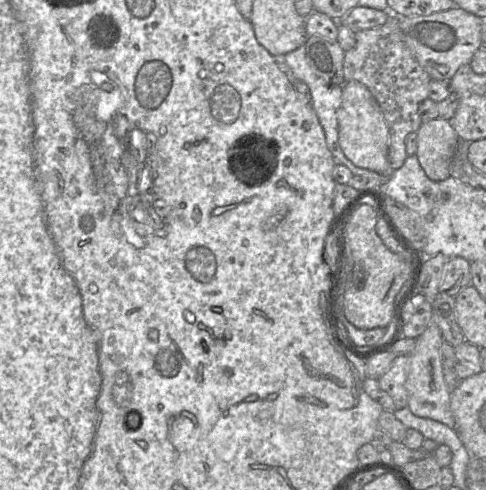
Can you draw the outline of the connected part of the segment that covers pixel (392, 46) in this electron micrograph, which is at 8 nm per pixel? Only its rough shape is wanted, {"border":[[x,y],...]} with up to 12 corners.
{"border":[[396,15],[355,32],[346,81],[367,86],[389,129],[392,170],[422,124],[431,77]]}

